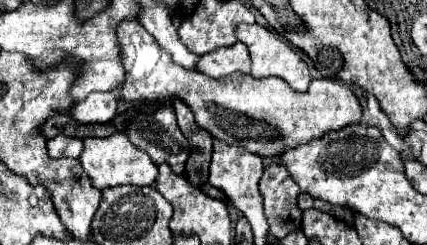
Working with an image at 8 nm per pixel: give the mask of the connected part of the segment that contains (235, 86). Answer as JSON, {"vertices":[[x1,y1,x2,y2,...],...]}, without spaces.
{"vertices":[[122,19,116,31,126,69,126,79,116,89,120,101,172,107,174,99,180,99,192,109,198,127,224,143,240,145,260,157,280,155,286,147,298,147,328,131,362,121,362,105,356,93,336,79,314,79,304,93,294,91,278,77,254,79,248,73,238,73,214,79,178,67,136,19]]}

